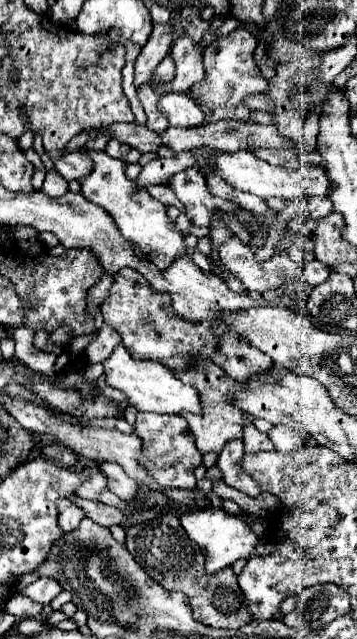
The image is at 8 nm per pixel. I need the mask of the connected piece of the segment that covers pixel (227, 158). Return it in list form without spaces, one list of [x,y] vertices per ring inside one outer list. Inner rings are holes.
[[[238,150],[234,154],[220,154],[218,152],[218,154],[214,154],[210,158],[210,166],[226,182],[230,182],[230,186],[234,186],[234,188],[238,188],[242,192],[256,194],[260,198],[278,196],[282,200],[292,200],[292,198],[300,198],[300,196],[328,196],[330,194],[330,178],[326,178],[326,170],[322,170],[320,166],[318,168],[302,166],[296,172],[288,172],[282,166],[272,166],[272,164],[256,158],[248,150]]]

